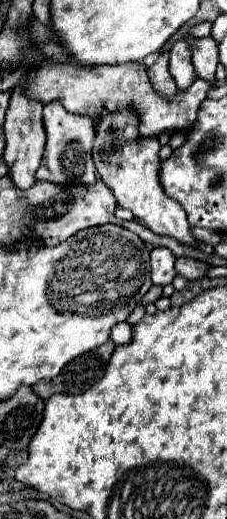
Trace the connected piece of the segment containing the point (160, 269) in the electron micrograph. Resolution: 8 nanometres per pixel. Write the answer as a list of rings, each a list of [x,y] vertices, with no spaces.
[[[155,247],[151,251],[151,281],[155,285],[167,285],[175,275],[175,255],[167,247]]]

